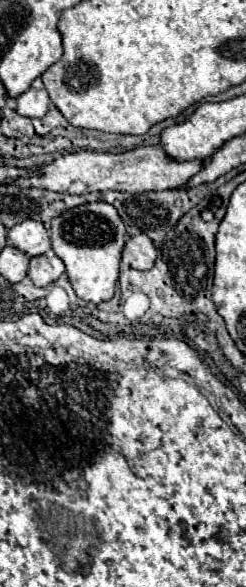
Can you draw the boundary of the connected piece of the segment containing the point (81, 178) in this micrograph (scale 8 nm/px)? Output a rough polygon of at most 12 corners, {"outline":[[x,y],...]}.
{"outline":[[161,145],[57,157],[19,187],[59,193],[169,191],[203,161]]}

